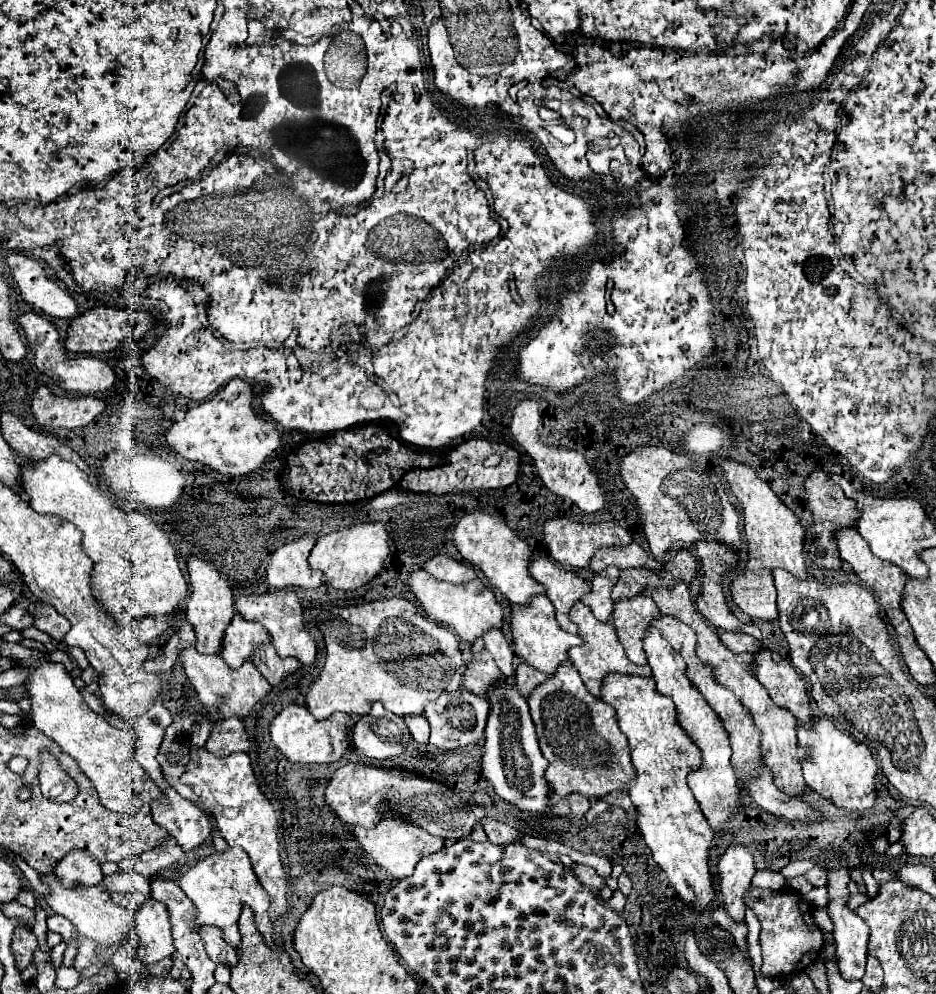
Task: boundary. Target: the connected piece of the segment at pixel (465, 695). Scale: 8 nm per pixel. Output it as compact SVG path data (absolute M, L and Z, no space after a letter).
M466 688L458 692L442 692L438 700L428 702L424 706L424 718L430 722L430 744L434 744L440 750L458 750L468 744L478 744L484 736L486 716L488 716L490 704Z

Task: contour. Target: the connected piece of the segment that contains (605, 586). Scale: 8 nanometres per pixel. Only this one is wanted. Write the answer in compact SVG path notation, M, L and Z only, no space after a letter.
M614 566L604 568L594 576L590 584L590 592L580 598L580 602L584 602L600 622L610 622L610 614L614 606L614 600L610 598L610 588L614 580L618 580L618 568Z

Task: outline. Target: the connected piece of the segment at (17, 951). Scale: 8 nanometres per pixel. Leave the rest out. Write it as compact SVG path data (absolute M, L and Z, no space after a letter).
M18 926L14 930L14 938L12 938L12 952L16 958L16 968L20 972L32 964L34 948L36 948L36 936L32 932L28 932L24 926Z

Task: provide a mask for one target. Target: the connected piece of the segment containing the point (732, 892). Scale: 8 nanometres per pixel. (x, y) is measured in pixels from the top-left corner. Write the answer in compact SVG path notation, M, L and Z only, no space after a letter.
M732 844L718 856L718 892L722 908L736 922L744 922L746 906L742 904L744 890L754 876L754 858L744 844Z

